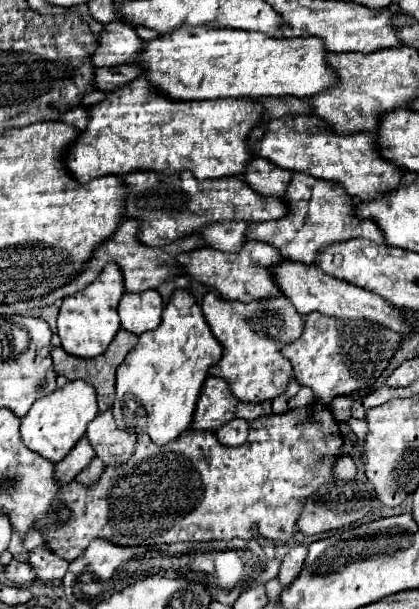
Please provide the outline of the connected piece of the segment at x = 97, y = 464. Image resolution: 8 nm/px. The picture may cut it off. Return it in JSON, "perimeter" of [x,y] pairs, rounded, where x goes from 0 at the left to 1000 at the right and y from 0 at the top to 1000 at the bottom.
{"perimeter":[[[224,750],[224,754],[215,757],[215,764],[200,767],[200,770],[181,780],[177,790],[196,793],[196,796],[224,796],[224,793],[239,787],[243,773],[248,773],[248,760],[243,760],[234,750]]]}

